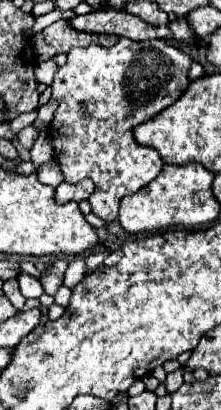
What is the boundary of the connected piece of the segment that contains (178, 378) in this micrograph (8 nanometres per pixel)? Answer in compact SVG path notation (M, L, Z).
M178 369L178 371L174 371L174 373L168 373L168 377L166 377L166 381L164 381L168 393L174 393L182 383L184 383L184 379L182 379L182 369Z

